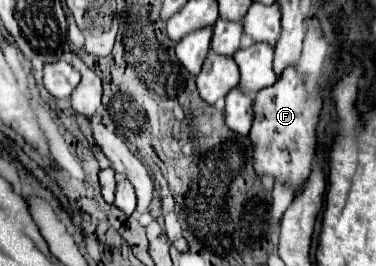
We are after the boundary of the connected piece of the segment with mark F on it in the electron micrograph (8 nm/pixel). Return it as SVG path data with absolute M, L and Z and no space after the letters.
M288 67L280 81L254 97L254 121L250 129L252 159L258 177L272 177L278 185L290 185L294 195L300 195L304 181L312 169L314 145L316 145L316 123L320 115L320 95L306 91L304 79L296 73L296 67Z

